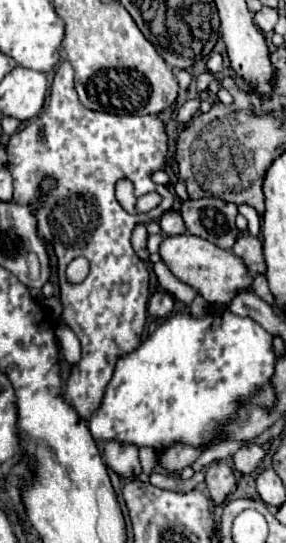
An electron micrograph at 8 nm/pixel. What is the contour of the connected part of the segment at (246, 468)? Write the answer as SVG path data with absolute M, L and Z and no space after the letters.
M248 443L248 445L240 447L232 459L234 459L234 467L240 473L254 473L254 469L262 461L262 457L264 457L264 449L256 443Z

